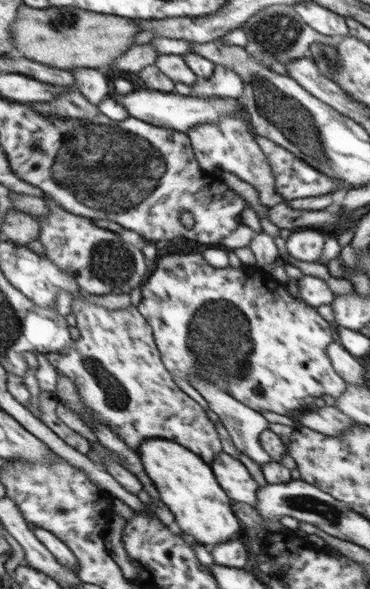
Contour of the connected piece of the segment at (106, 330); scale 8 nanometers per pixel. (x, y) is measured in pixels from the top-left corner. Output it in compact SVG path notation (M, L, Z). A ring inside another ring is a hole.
M75 299L72 313L76 316L76 327L81 337L72 342L69 349L64 352L53 351L44 355L61 375L74 382L80 402L86 408L84 418L110 426L133 452L138 453L144 440L163 438L178 442L210 464L215 455L222 451L215 424L209 420L203 407L181 391L165 369L151 325L138 308L130 305L127 308L108 310L97 304Z

